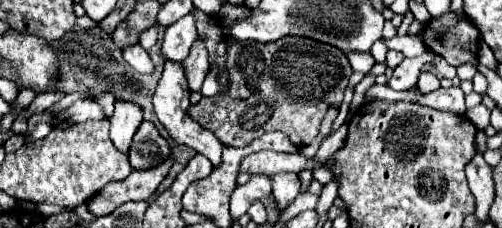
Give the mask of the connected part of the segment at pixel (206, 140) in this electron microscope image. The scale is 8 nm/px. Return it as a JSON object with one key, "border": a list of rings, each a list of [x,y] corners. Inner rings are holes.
{"border":[[[165,63],[165,71],[157,83],[155,95],[153,95],[153,105],[155,105],[155,113],[157,119],[167,127],[169,135],[177,141],[183,143],[191,149],[195,149],[197,153],[203,153],[213,167],[217,167],[221,163],[221,149],[223,145],[219,143],[219,139],[207,131],[205,127],[201,127],[197,121],[191,121],[187,117],[187,105],[189,105],[189,91],[187,91],[187,75],[183,71],[183,63]]]}

